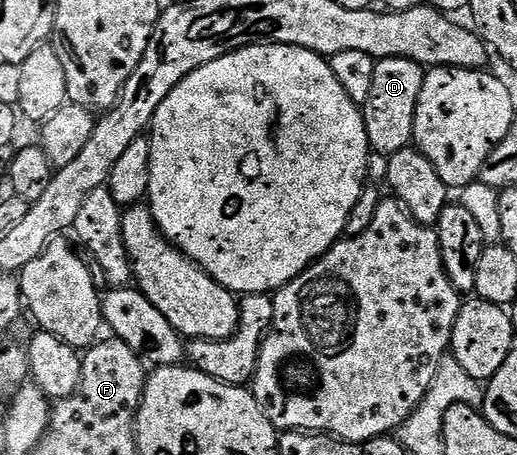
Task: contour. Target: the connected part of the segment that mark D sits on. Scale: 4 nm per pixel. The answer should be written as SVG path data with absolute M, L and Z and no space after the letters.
M379 58L374 67L376 73L372 76L372 92L368 92L368 100L360 109L371 151L389 156L413 143L416 104L426 76L424 67L410 58Z

